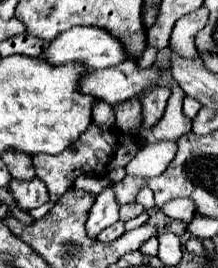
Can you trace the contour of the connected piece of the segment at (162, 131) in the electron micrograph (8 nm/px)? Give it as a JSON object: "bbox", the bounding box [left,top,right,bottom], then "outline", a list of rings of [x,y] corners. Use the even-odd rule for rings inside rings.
{"bbox":[141,87,191,145],"outline":[[[179,87],[171,89],[171,97],[163,119],[155,125],[155,129],[141,131],[141,137],[145,139],[147,145],[153,145],[157,141],[177,141],[181,135],[191,131],[191,121],[183,115],[183,109],[181,109],[183,97],[185,93]]]}

